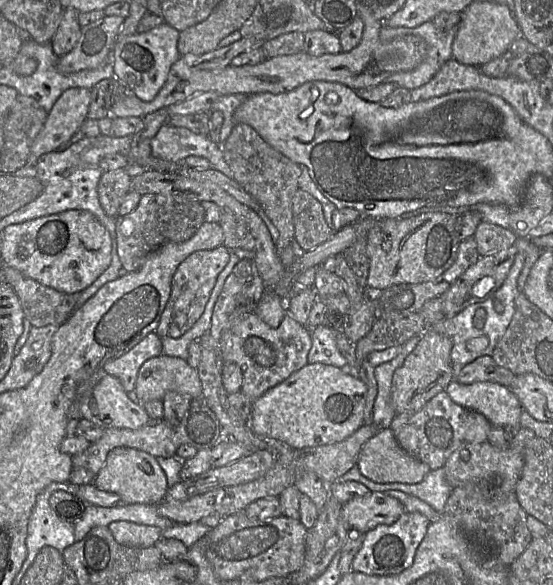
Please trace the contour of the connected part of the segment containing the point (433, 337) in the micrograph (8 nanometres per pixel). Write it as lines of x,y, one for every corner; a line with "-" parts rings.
428,332
420,338
401,367
394,371
391,400
396,414
414,413
431,398
445,390
454,379
451,360
452,340
440,333

